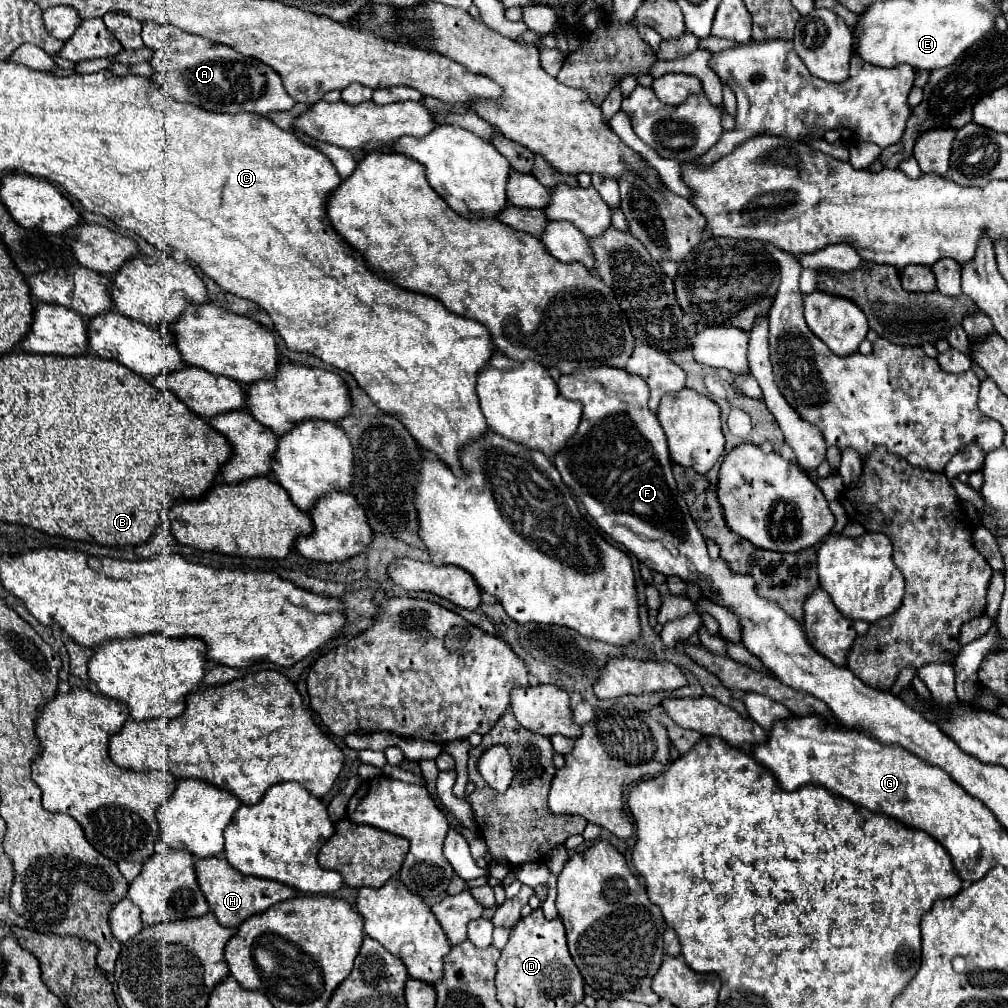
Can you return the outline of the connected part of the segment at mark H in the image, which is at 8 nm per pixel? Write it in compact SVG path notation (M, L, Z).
M210 857L210 859L198 859L194 863L196 869L196 879L198 885L208 901L210 911L216 915L216 919L220 921L220 925L224 927L238 927L240 923L244 923L250 915L262 913L264 909L268 909L274 903L292 899L296 895L296 891L288 885L282 885L278 881L270 881L270 879L260 879L260 877L250 877L250 875L242 875L236 869L232 869L228 865L226 859L220 857Z

